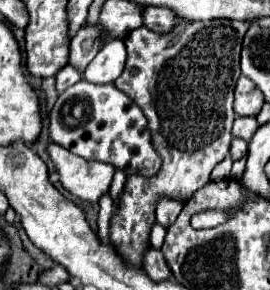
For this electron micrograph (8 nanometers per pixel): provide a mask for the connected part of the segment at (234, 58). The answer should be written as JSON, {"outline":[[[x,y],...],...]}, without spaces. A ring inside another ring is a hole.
{"outline":[[[177,16],[177,24],[169,34],[157,34],[141,26],[125,38],[127,64],[123,74],[115,80],[115,86],[145,114],[151,144],[163,160],[155,178],[143,178],[141,174],[127,178],[111,216],[109,242],[129,266],[141,268],[143,256],[151,248],[149,234],[155,224],[155,206],[159,198],[189,200],[193,192],[209,182],[213,168],[229,156],[231,126],[235,120],[233,92],[241,76],[239,56],[249,26],[251,22],[201,22]],[[203,76],[217,76],[215,94],[211,92],[211,84],[201,84]]]}

